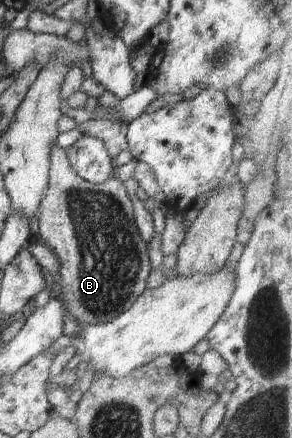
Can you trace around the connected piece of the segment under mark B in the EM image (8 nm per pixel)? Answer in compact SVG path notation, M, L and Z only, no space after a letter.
M52 144L50 148L48 174L48 188L42 196L34 229L39 232L41 242L46 244L60 261L63 303L80 328L110 322L128 310L144 292L152 269L147 244L136 227L130 197L122 181L116 180L114 176L100 184L88 182L78 176L70 166L67 151L56 144Z

